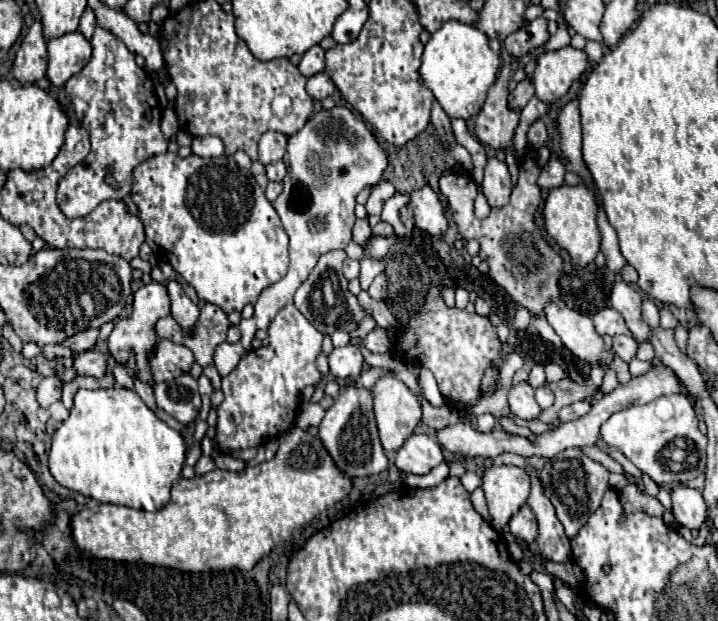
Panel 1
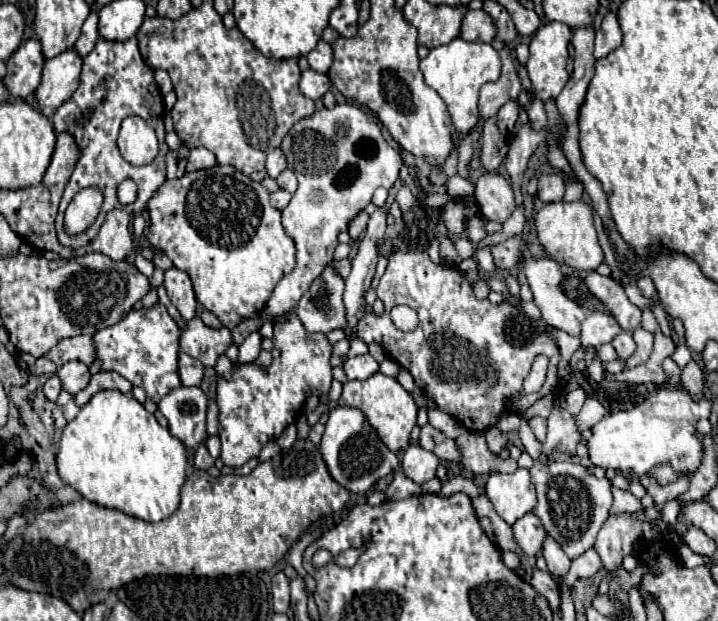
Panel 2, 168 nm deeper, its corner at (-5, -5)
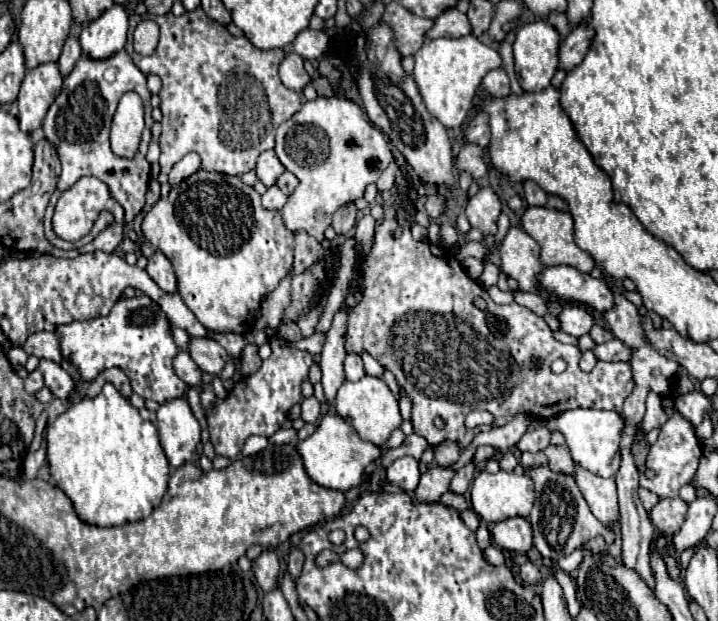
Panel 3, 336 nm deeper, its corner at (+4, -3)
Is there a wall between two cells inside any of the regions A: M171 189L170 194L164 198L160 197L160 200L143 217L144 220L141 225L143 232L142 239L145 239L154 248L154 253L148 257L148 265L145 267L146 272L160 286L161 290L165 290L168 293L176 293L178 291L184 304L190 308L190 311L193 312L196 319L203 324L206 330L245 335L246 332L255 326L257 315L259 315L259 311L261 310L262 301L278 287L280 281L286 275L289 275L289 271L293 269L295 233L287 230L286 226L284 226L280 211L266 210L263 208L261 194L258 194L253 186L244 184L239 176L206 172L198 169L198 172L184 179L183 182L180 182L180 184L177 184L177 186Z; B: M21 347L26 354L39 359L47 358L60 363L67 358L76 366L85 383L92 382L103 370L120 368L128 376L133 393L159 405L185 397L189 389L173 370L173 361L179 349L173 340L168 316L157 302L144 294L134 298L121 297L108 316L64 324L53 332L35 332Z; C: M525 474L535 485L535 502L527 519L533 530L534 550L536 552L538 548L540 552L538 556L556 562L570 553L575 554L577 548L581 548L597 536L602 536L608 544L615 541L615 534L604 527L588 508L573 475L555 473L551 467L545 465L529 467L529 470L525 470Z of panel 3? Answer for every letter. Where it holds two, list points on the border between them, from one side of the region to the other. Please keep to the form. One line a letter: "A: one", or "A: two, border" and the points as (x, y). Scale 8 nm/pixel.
A: two, border (154, 249), (159, 249), (171, 264), (177, 282), (177, 290)
B: two, border (53, 330), (59, 344), (59, 352), (63, 357)
C: one

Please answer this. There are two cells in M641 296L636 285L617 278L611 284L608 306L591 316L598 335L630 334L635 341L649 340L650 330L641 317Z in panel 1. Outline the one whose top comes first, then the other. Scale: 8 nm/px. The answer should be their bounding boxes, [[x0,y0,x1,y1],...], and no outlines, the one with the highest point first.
[[608,278,650,343],[591,306,630,335]]

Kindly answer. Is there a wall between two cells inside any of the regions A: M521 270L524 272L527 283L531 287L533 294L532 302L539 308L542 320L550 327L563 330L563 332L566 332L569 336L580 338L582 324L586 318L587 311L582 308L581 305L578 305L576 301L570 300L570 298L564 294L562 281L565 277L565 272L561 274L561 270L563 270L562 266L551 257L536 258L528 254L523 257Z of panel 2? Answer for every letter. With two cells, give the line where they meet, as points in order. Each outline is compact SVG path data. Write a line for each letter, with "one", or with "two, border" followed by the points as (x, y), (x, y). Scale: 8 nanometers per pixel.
A: one

